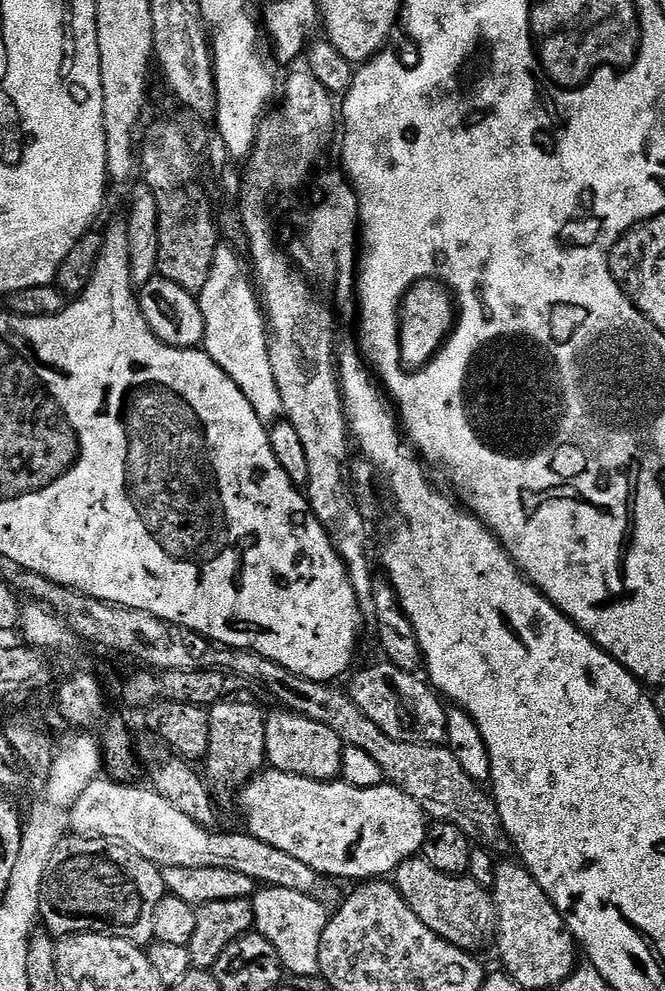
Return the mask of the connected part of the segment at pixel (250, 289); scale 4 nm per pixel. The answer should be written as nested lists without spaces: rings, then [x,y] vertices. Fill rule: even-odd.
[[[217,247],[210,266],[210,276],[206,278],[206,286],[202,286],[198,294],[204,319],[202,348],[235,382],[238,390],[246,394],[246,402],[254,406],[254,414],[258,414],[261,422],[271,426],[281,419],[284,407],[278,394],[278,382],[274,382],[274,370],[270,370],[266,317],[258,299],[257,289],[246,268],[245,272],[234,249]]]

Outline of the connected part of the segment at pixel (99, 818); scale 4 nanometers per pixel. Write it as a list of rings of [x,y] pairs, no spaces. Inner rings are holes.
[[[98,778],[82,790],[80,797],[68,814],[71,831],[77,836],[100,836],[125,844],[142,858],[159,866],[219,866],[221,870],[234,870],[254,878],[257,885],[282,890],[298,890],[298,894],[313,895],[316,887],[322,884],[322,877],[306,862],[298,862],[286,854],[286,850],[274,850],[258,838],[249,836],[247,831],[220,832],[198,826],[182,810],[177,810],[171,802],[166,802],[162,794],[151,787],[135,788],[132,782],[117,782],[111,778]]]

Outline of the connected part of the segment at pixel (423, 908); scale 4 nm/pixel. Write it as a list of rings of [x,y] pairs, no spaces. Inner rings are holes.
[[[417,854],[396,867],[394,883],[406,906],[418,914],[420,921],[454,947],[475,953],[476,948],[495,937],[496,904],[491,891],[474,882],[471,876],[442,874],[442,870],[434,870],[434,866],[430,866],[423,855]]]

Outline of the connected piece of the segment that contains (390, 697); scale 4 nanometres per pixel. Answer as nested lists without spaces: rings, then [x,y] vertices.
[[[389,662],[364,668],[352,680],[350,695],[358,710],[390,738],[411,744],[443,745],[448,738],[448,713],[445,701],[431,684],[411,671],[399,669]]]

